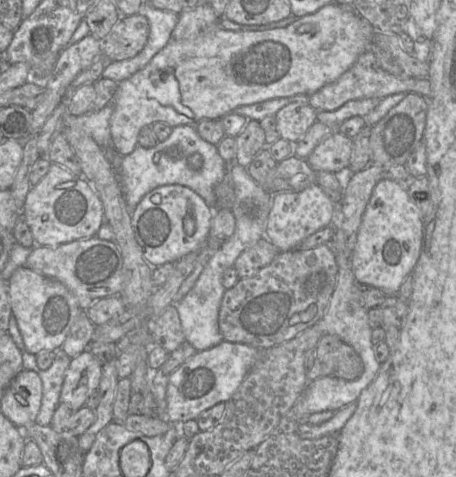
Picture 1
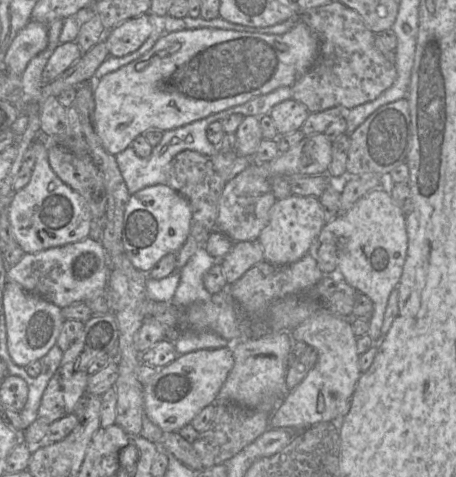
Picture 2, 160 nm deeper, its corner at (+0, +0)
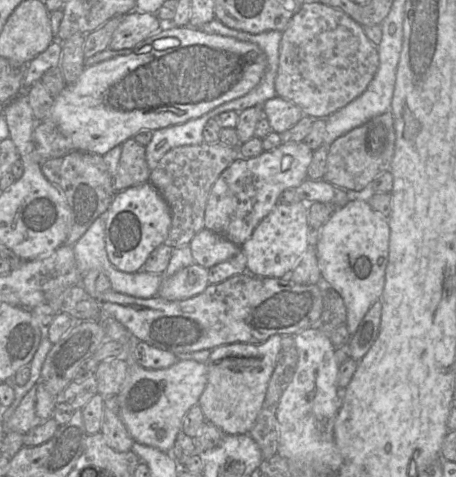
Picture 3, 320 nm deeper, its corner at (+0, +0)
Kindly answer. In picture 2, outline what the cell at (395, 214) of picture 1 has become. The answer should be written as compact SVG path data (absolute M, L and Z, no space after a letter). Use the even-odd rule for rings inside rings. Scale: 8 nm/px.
M373 189L360 198L345 213L339 213L334 219L326 222L317 238L320 243L335 242L337 252L337 268L344 280L358 292L367 295L373 303L373 314L367 333L374 341L381 335L384 313L392 290L399 284L408 249L406 216L395 204L390 194L384 189Z

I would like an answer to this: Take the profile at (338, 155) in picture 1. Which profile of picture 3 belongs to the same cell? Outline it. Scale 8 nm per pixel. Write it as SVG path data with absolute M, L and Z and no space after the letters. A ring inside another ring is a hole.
M302 141L281 144L250 159L236 159L212 186L205 209L205 228L241 246L278 203L280 194L307 179L312 156L313 150Z

